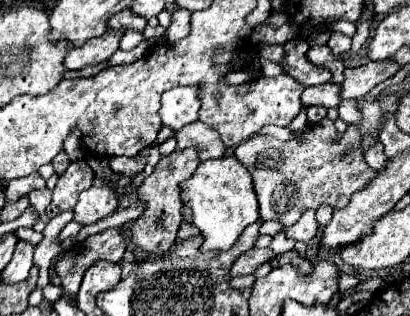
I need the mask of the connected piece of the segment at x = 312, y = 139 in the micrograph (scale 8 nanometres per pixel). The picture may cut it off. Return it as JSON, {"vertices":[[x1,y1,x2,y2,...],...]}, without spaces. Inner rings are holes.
{"vertices":[[329,118,309,126,307,132,293,140,253,136,241,142,233,154,253,176,261,220,279,220,283,226,295,224,305,210,317,210,321,204,329,204,331,208,347,206,351,196,377,176,377,170,363,158,357,124,339,134]]}

